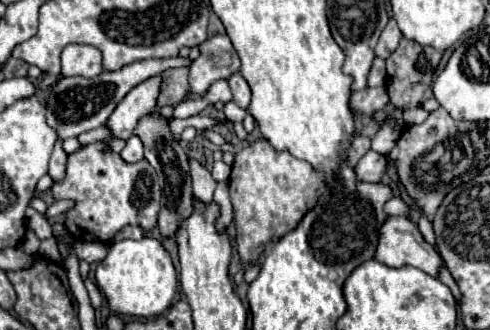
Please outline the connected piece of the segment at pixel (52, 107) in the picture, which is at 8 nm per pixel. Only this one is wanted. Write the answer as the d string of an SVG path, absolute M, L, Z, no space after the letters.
M165 58L165 60L147 60L147 62L133 62L131 66L125 66L123 70L115 72L103 72L95 78L61 78L55 86L49 90L49 100L47 100L47 122L59 130L59 142L53 148L51 162L49 162L49 176L59 182L65 178L65 166L67 166L67 154L61 148L61 142L69 136L79 136L81 132L87 132L91 128L103 126L115 106L123 100L123 96L135 88L137 84L145 82L151 76L161 74L167 68L179 68L179 66L191 66L189 58Z

